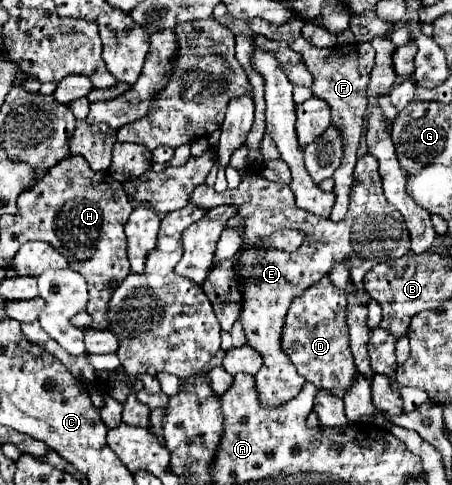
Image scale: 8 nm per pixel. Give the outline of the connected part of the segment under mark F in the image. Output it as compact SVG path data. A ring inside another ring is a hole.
M253 18L253 20L249 20L249 26L255 34L263 34L263 36L273 38L273 40L285 40L295 52L299 52L303 56L303 62L307 64L309 72L315 78L313 96L325 100L331 108L331 124L341 132L343 152L345 152L339 168L333 174L333 180L335 180L333 192L335 192L337 200L335 200L335 206L333 206L333 212L331 212L331 220L341 222L345 212L347 212L347 206L349 206L349 190L351 190L351 184L353 184L353 168L355 168L355 162L357 162L357 146L359 146L359 140L361 140L361 134L363 134L363 118L365 118L365 112L367 112L365 90L367 90L369 74L371 74L373 62L375 62L373 48L369 46L369 42L355 42L355 44L349 44L345 48L327 48L327 50L315 48L309 42L305 42L305 38L301 38L299 22L289 22L285 26L273 26L273 24L269 24L261 18Z

